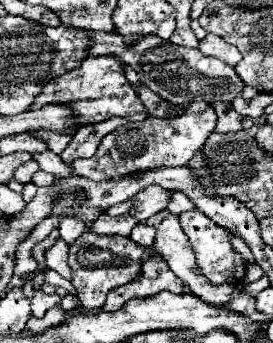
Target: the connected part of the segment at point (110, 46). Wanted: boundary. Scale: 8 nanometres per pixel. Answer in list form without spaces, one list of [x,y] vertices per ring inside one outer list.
[[[90,31],[88,39],[90,39],[90,45],[88,45],[90,57],[98,57],[98,55],[120,57],[124,63],[128,63],[138,73],[138,79],[148,89],[152,89],[156,95],[160,95],[164,101],[172,105],[188,105],[192,101],[230,103],[234,97],[242,93],[242,87],[244,87],[244,83],[240,81],[240,77],[230,65],[214,57],[206,57],[198,49],[178,47],[170,41],[162,41],[160,37],[144,37],[142,41],[138,41],[138,45],[134,45],[134,49],[126,49],[118,33]]]

